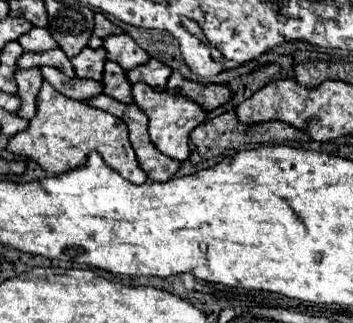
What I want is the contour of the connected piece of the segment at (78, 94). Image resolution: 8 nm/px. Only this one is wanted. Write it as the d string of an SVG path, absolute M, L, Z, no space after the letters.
M41 67L41 73L43 73L45 81L49 81L59 93L63 93L65 97L71 97L71 99L87 101L87 99L93 99L103 93L103 85L93 79L79 79L79 77L69 79L55 67Z

